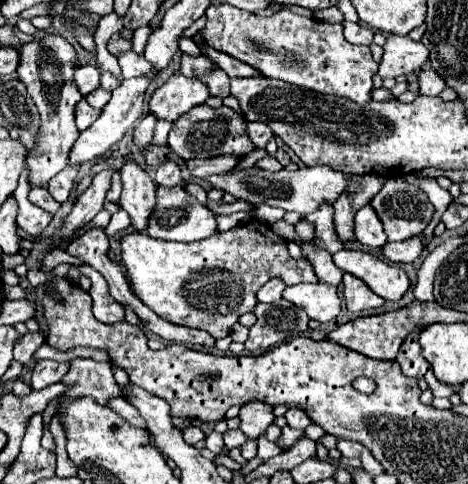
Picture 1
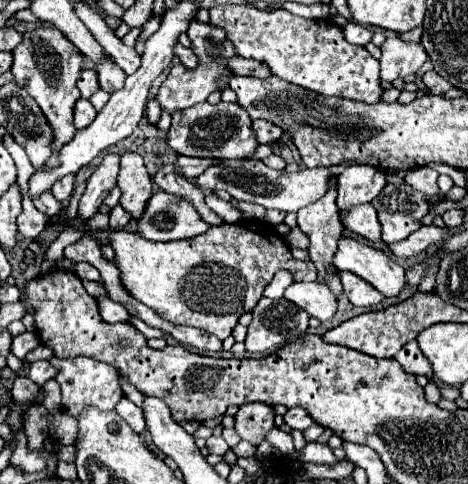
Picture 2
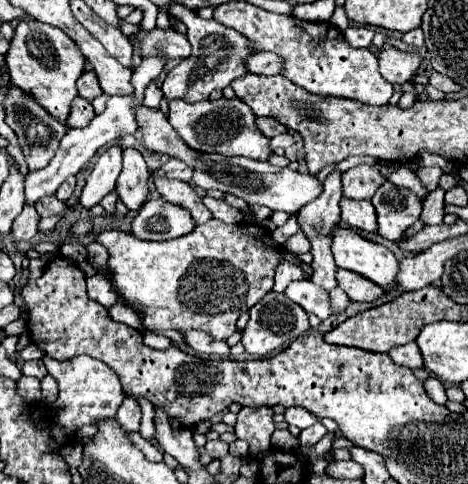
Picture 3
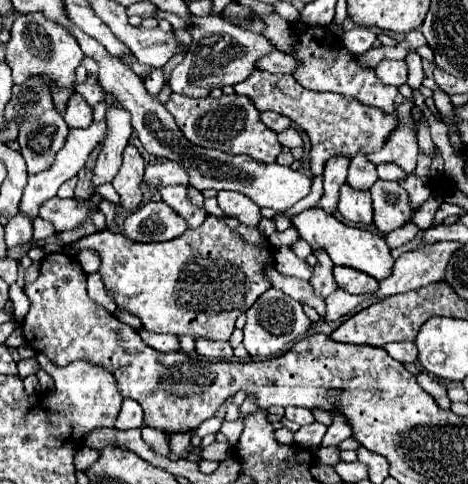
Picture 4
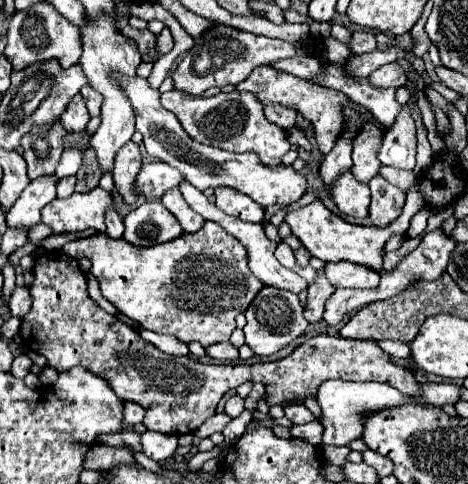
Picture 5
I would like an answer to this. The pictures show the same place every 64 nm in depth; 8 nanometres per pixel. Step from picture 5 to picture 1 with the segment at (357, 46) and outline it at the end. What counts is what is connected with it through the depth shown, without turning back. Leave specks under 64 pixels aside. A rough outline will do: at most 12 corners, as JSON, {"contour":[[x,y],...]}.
{"contour":[[342,22],[344,36],[352,44],[372,44],[368,26]]}

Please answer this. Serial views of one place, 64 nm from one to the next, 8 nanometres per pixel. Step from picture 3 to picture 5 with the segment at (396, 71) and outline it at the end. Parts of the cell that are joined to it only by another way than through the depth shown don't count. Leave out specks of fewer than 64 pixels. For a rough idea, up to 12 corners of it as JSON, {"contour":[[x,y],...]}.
{"contour":[[396,62],[380,66],[368,82],[380,90],[406,84]]}

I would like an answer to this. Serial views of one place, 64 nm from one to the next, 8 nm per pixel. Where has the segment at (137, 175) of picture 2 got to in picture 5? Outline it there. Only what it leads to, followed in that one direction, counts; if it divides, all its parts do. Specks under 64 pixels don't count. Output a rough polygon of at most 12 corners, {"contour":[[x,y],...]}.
{"contour":[[130,140],[116,154],[114,184],[126,204],[136,202],[134,180],[142,166]]}

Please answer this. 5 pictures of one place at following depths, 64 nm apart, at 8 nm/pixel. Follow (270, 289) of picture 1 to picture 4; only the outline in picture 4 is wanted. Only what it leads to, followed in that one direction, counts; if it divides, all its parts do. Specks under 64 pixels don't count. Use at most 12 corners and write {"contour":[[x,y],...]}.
{"contour":[[288,246],[274,250],[282,274],[310,280],[312,266],[296,258]]}

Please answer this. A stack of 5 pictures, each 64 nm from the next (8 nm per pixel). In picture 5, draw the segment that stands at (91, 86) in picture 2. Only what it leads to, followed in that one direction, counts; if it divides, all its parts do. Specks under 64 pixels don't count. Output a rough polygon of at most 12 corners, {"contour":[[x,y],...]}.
{"contour":[[88,84],[80,90],[90,116],[100,116],[102,96]]}

